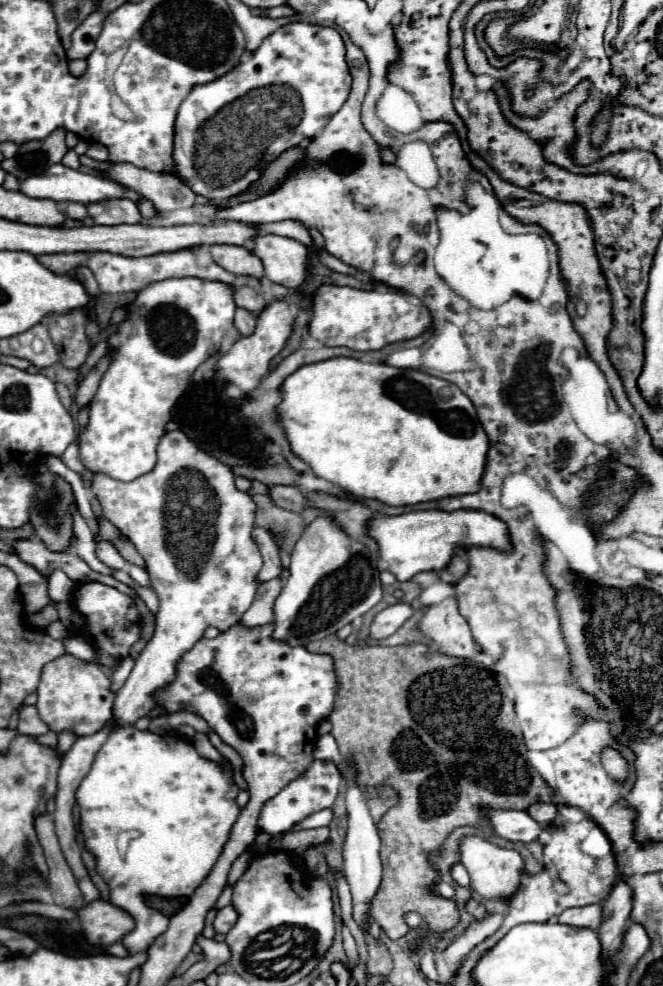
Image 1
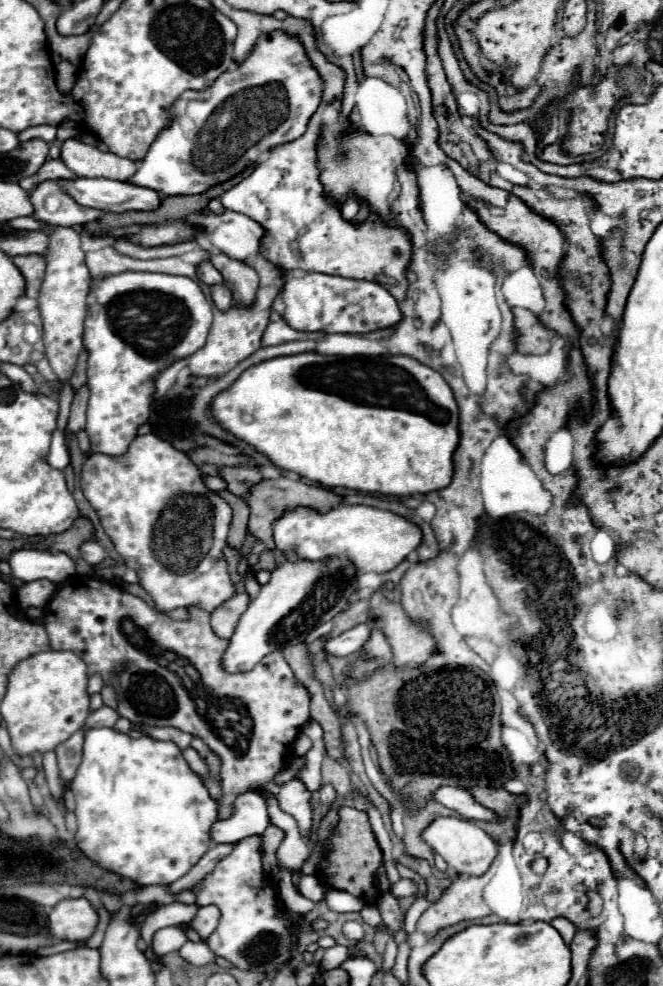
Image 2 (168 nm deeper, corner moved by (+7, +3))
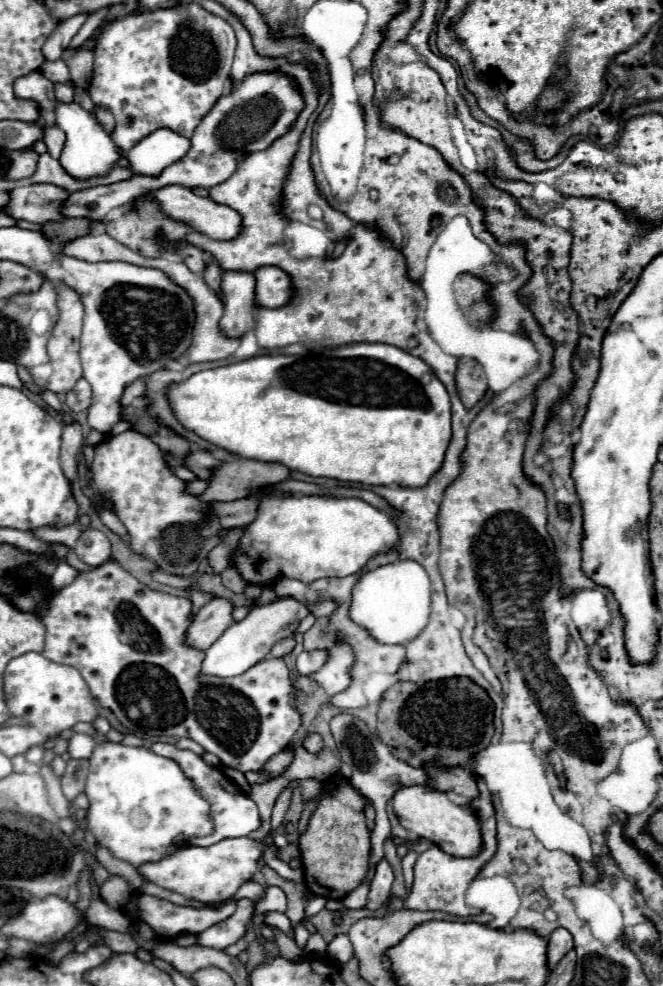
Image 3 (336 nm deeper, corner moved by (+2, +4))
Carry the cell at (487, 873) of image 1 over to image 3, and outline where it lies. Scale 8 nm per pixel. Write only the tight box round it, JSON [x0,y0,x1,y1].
[392,787,482,857]

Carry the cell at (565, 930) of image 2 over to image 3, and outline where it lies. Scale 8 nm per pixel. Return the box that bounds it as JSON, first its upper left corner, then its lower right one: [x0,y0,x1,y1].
[548,927,574,969]

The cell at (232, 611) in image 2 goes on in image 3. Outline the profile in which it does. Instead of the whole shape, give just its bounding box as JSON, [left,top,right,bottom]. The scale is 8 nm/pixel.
[186,597,234,651]

